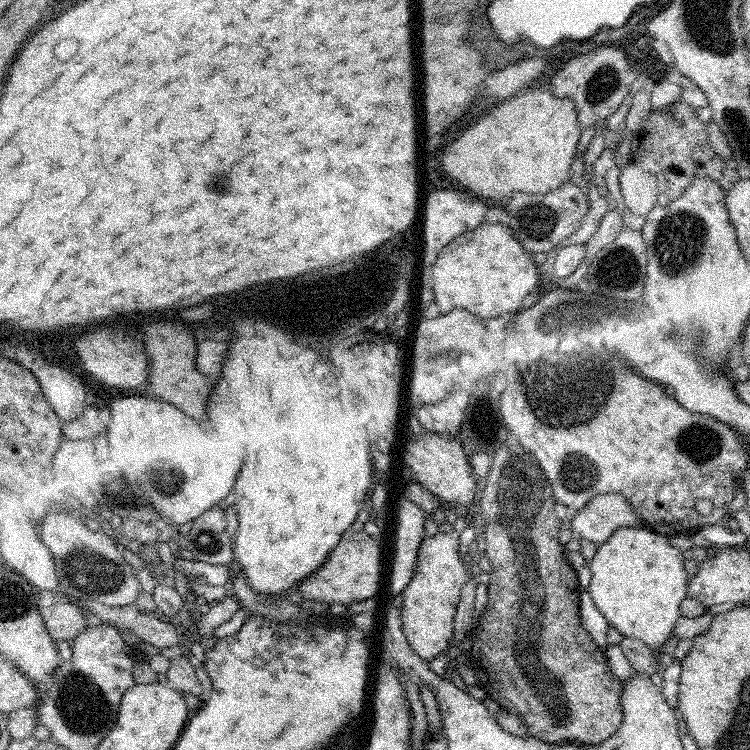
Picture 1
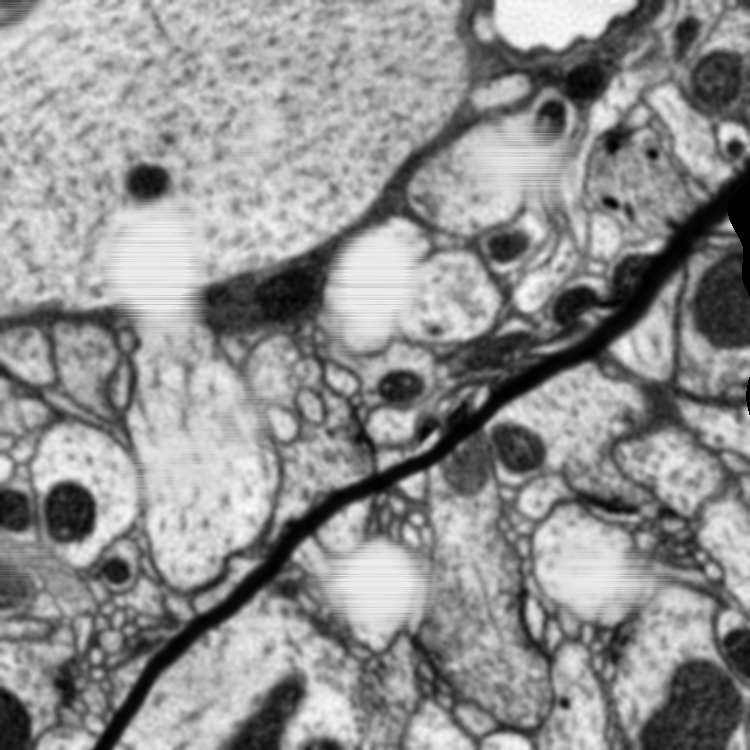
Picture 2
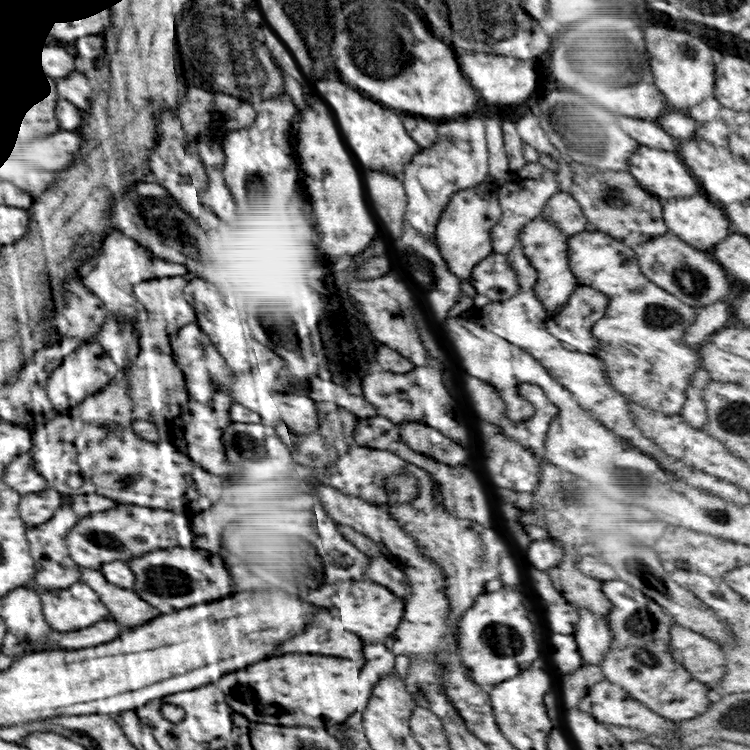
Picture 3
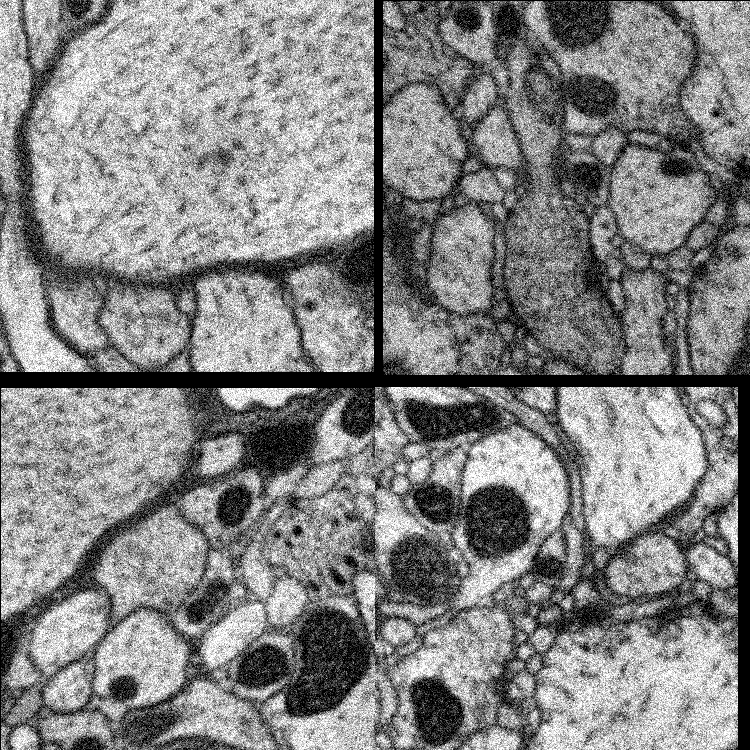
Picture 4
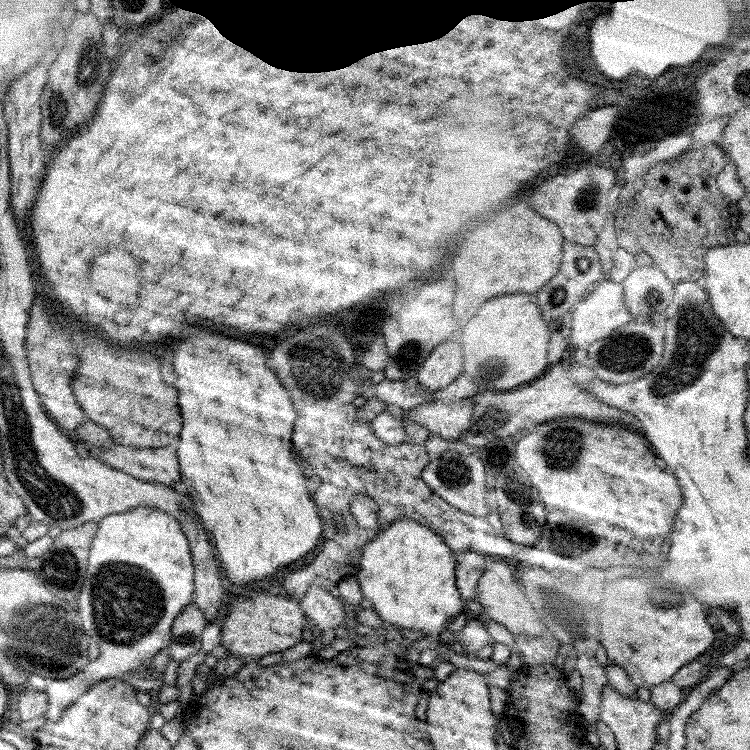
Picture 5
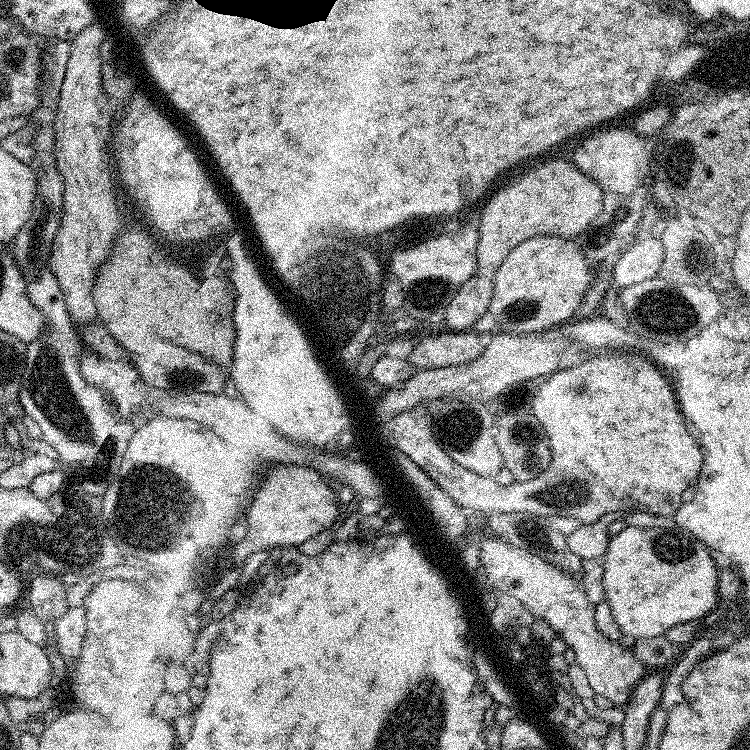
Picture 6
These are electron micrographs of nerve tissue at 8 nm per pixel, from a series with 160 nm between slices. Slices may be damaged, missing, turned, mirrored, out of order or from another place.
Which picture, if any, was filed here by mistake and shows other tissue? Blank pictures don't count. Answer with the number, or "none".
3

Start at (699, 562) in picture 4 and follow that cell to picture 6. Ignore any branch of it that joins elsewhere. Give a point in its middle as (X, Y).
(76, 420)

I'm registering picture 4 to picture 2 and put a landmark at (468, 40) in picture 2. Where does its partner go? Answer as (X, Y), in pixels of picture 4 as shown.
(161, 409)

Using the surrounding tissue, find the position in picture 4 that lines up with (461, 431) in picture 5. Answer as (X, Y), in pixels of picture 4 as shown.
(95, 748)

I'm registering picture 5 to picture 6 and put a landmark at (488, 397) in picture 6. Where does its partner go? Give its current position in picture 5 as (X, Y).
(479, 451)

